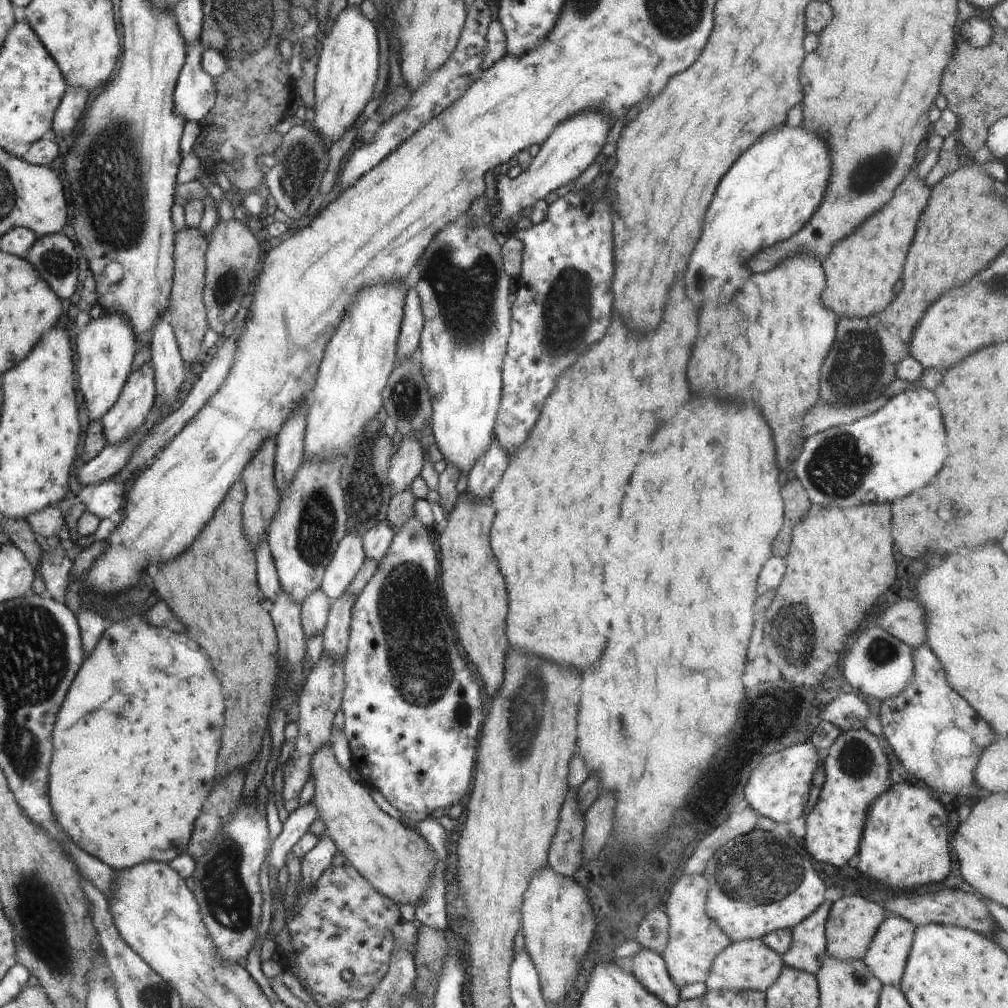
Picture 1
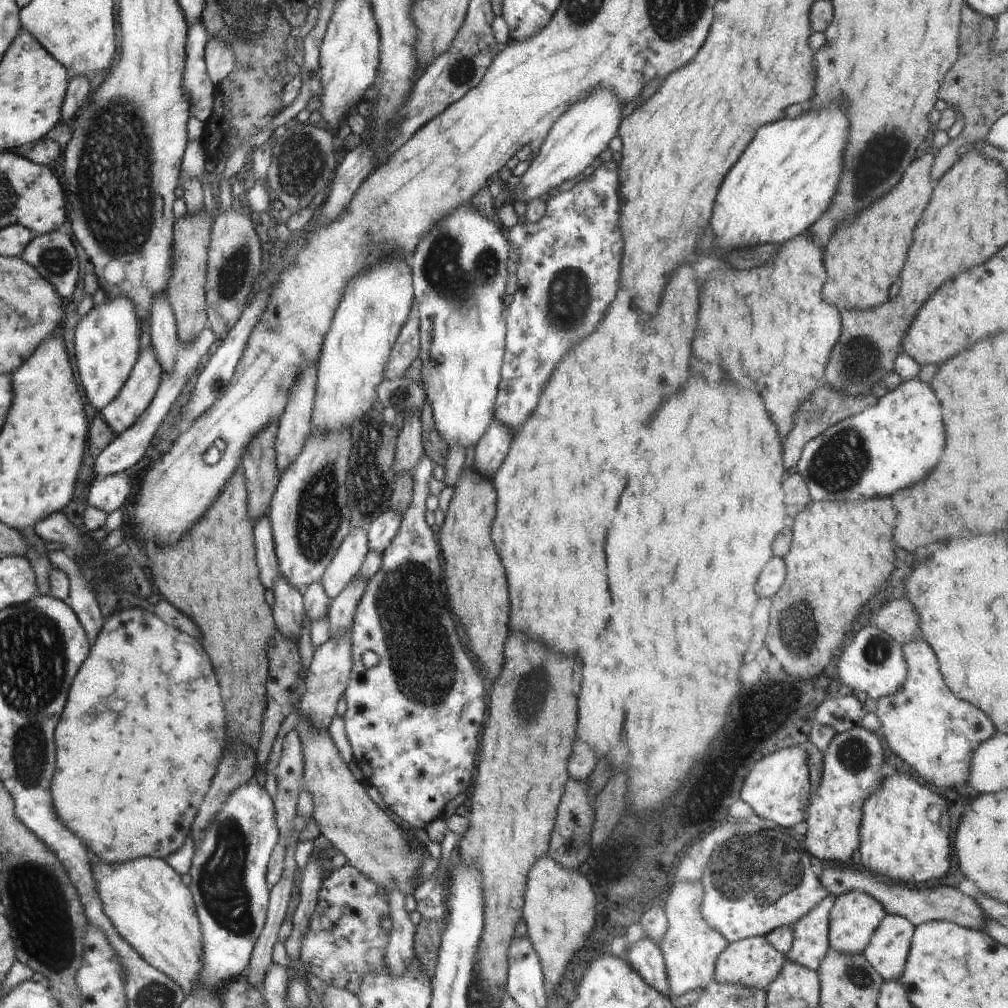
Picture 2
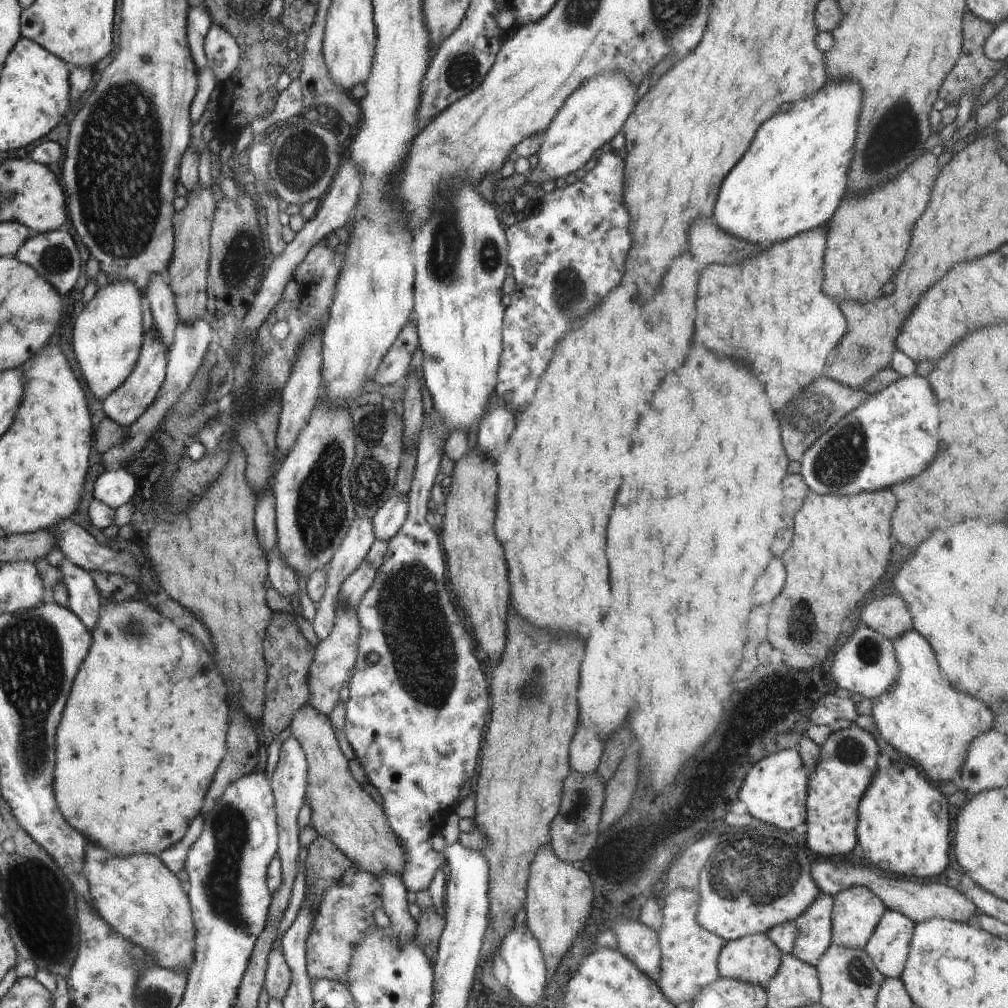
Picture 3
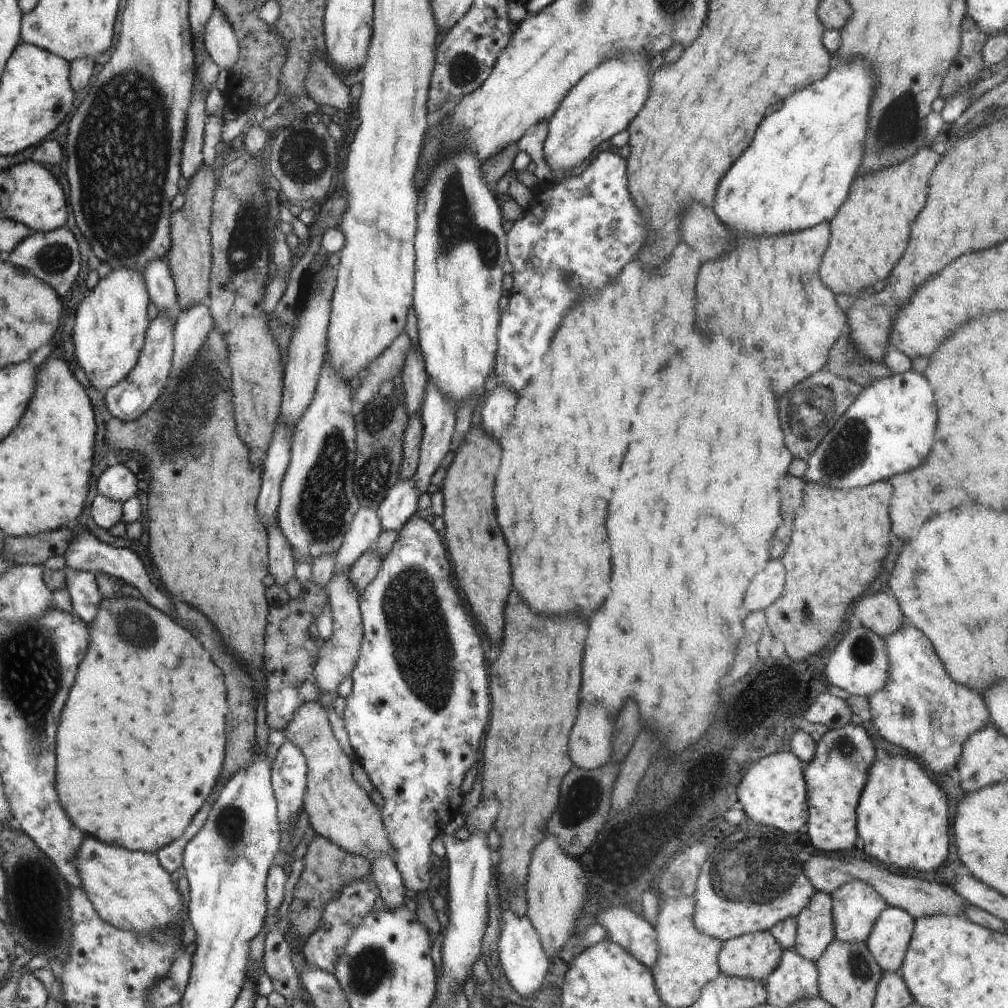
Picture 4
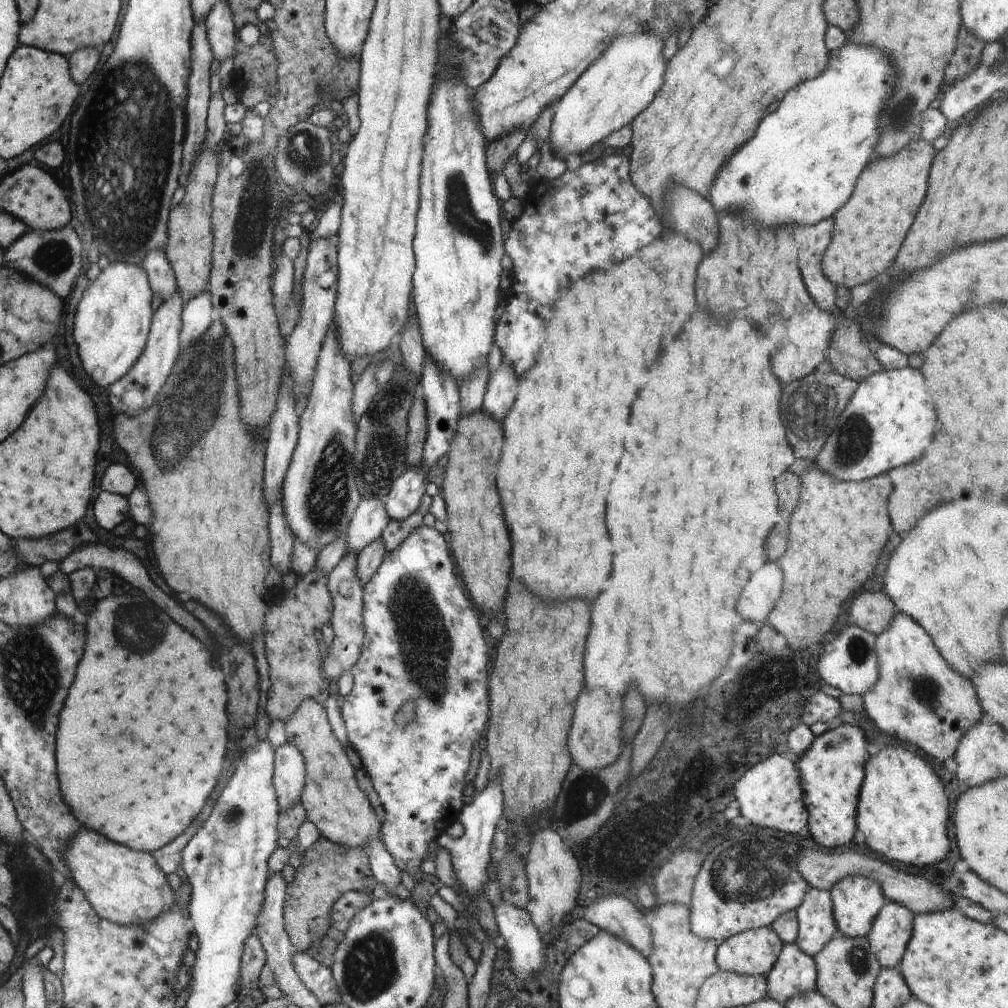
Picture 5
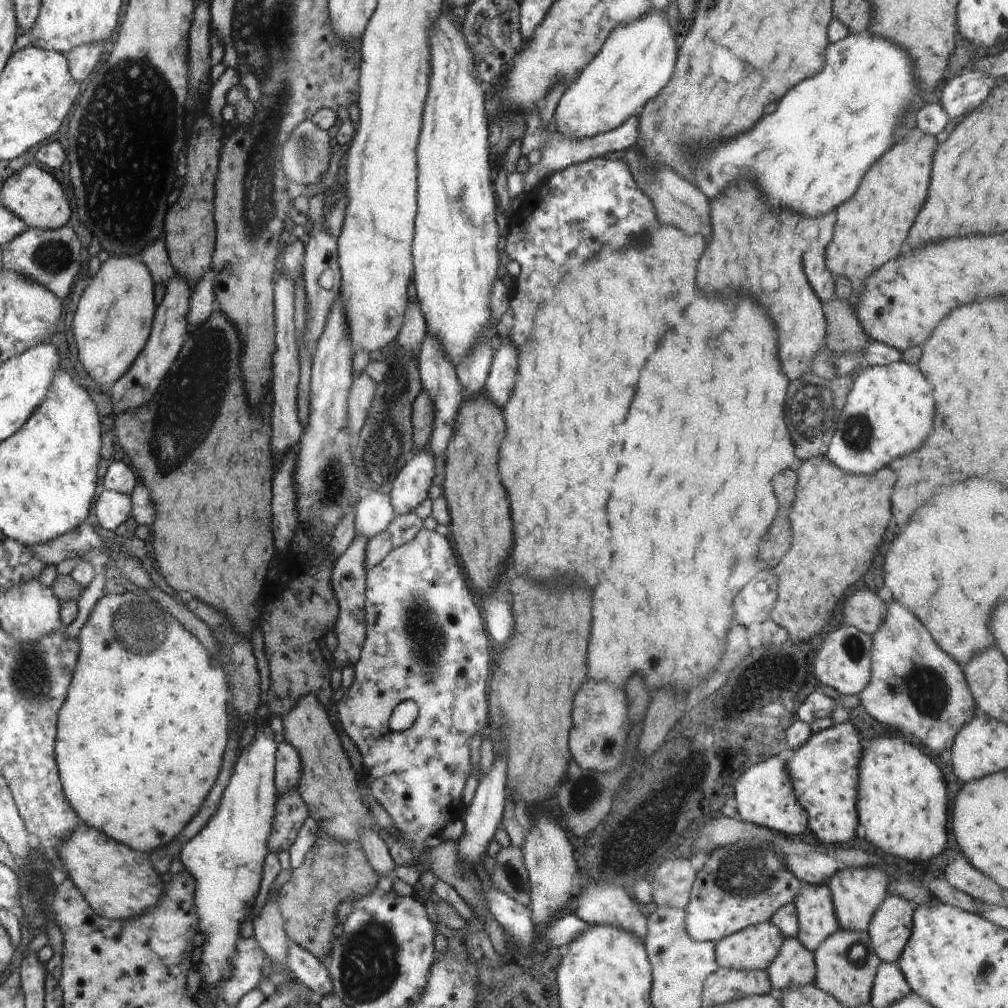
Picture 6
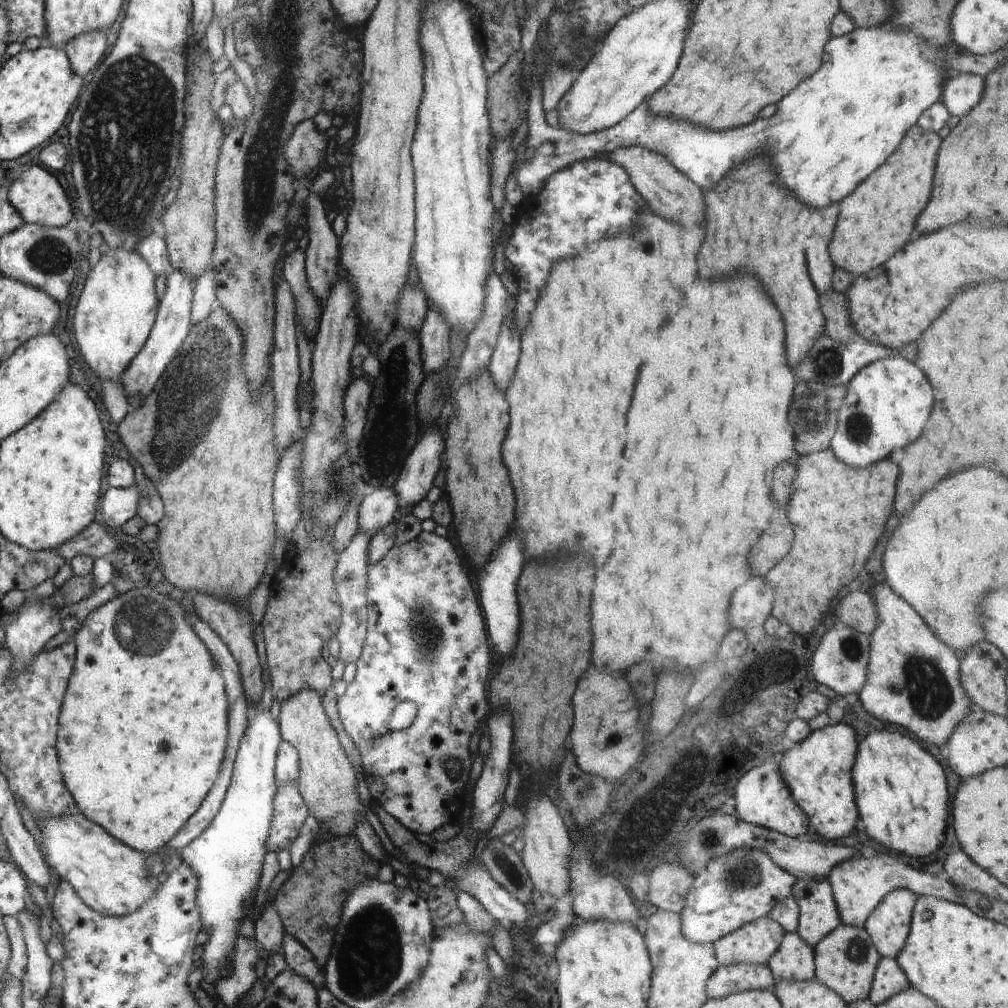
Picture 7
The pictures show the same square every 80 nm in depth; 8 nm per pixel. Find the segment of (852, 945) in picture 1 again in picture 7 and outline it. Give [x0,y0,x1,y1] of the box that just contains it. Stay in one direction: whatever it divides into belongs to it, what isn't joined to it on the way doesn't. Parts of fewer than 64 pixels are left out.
[827,852,962,927]

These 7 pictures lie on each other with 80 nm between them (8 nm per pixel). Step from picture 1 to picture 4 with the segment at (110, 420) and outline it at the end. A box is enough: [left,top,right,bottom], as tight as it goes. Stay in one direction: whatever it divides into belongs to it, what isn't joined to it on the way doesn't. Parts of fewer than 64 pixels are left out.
[105,314,174,423]

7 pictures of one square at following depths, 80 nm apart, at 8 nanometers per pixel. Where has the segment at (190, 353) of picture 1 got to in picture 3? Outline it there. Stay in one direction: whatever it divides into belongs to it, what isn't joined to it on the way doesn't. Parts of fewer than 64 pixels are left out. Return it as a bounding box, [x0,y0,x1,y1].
[166,188,214,323]

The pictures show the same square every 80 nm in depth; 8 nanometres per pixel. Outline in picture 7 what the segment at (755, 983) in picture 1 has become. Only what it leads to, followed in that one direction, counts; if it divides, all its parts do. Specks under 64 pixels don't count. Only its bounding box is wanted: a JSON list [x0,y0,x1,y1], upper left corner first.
[713,916,786,965]

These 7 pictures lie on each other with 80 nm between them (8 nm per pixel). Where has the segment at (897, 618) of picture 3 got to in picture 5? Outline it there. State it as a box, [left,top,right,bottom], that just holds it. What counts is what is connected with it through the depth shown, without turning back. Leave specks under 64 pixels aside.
[850,592,896,636]

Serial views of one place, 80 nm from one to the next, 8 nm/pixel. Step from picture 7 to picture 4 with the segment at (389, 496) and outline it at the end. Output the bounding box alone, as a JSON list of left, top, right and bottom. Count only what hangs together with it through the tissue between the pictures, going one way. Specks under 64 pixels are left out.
[333,507,382,576]

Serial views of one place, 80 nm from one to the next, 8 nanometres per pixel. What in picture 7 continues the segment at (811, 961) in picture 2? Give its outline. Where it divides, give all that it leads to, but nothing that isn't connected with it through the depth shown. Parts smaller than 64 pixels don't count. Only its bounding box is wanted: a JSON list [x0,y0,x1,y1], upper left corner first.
[792,879,841,948]

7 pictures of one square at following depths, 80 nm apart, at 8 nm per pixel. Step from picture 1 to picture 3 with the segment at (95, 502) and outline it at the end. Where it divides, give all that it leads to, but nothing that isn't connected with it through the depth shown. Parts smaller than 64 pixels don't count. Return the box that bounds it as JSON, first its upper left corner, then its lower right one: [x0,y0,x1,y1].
[93,467,135,510]

